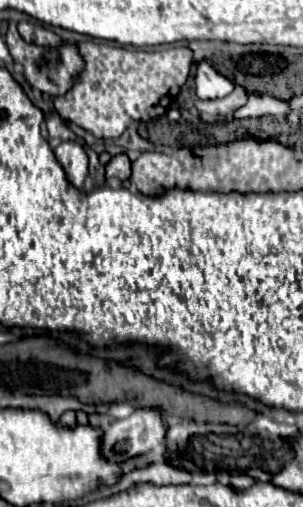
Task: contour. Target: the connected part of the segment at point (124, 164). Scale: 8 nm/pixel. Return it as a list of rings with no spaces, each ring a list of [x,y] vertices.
[[[120,154],[120,156],[114,156],[108,166],[106,166],[106,178],[118,178],[118,180],[128,180],[130,178],[130,166],[132,162],[128,160],[126,154]]]

